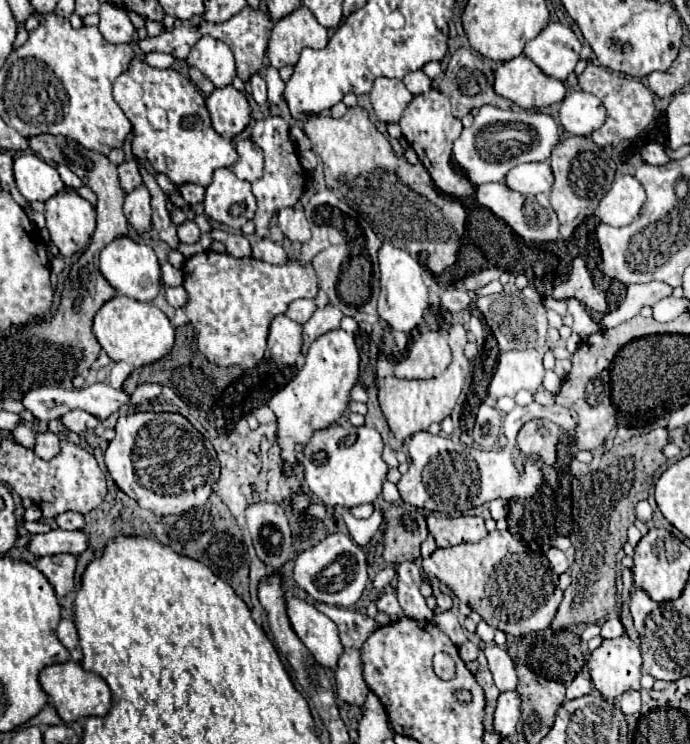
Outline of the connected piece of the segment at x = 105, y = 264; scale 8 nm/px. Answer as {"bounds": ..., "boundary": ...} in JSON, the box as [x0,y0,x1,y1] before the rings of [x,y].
{"bounds":[99,236,161,302],"boundary":[[[129,236],[115,238],[101,250],[99,270],[105,280],[117,290],[117,294],[135,298],[139,302],[151,302],[161,290],[161,266],[153,248],[147,244],[137,244]]]}

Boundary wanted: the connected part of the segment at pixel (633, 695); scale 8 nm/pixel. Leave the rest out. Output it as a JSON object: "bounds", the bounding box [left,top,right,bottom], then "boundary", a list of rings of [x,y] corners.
{"bounds":[619,690,641,716],"boundary":[[[635,690],[625,692],[621,696],[621,700],[619,700],[619,706],[621,706],[621,712],[625,716],[631,716],[631,714],[641,712],[641,696],[639,696],[639,692],[635,692]]]}

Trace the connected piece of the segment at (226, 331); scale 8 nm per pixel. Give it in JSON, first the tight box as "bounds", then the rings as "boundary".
{"bounds":[183,250,317,368],"boundary":[[[213,250],[195,254],[183,264],[183,288],[187,290],[187,304],[183,306],[187,318],[197,328],[197,348],[207,356],[209,362],[217,366],[241,366],[255,368],[267,348],[269,324],[275,316],[285,314],[289,304],[297,298],[315,298],[317,296],[317,274],[311,264],[301,264],[299,260],[289,258],[287,264],[265,264],[261,260],[249,258],[239,260],[229,254],[219,254]]]}

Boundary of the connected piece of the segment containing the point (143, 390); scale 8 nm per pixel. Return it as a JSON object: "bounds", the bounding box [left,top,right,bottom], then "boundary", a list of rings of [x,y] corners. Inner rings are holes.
{"bounds":[131,384,161,404],"boundary":[[[141,384],[131,394],[131,404],[151,402],[151,400],[157,400],[159,396],[161,396],[161,386],[159,384]]]}

